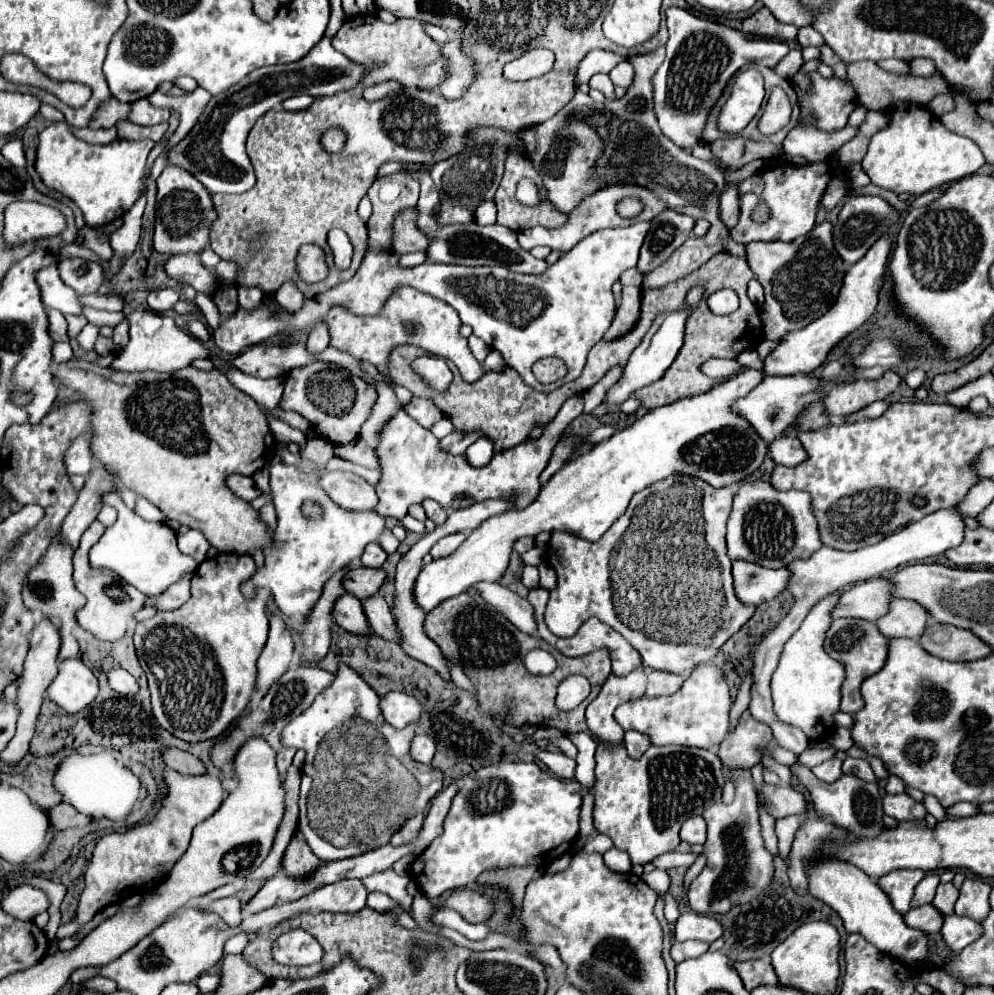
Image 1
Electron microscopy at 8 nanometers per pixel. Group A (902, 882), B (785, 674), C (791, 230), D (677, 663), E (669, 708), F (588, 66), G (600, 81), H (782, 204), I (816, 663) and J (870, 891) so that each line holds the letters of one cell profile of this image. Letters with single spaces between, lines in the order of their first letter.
A
B I
C H
D
E
F
G
J

